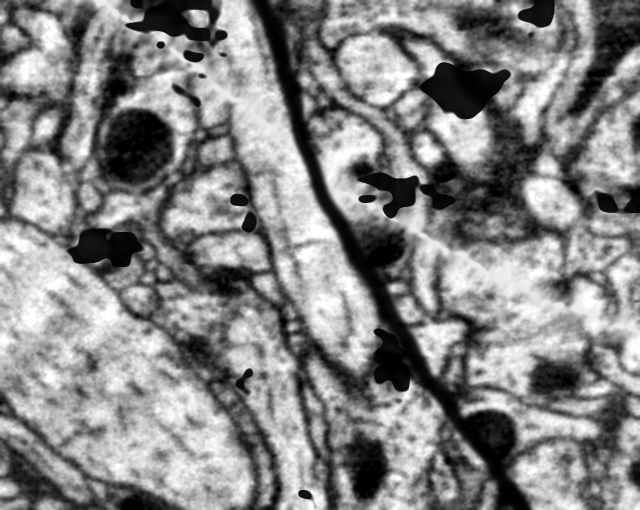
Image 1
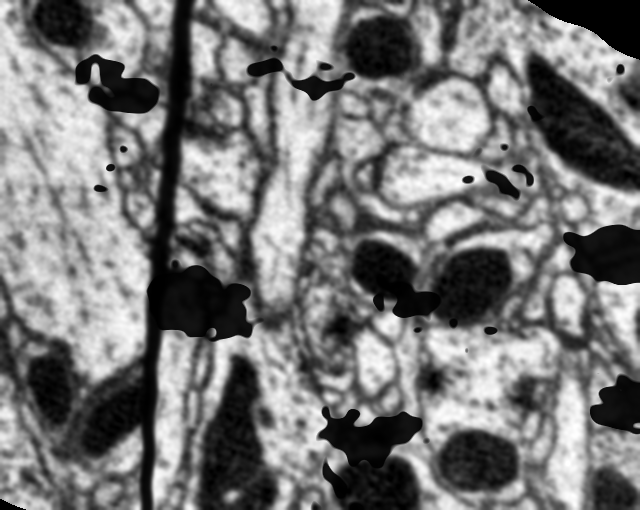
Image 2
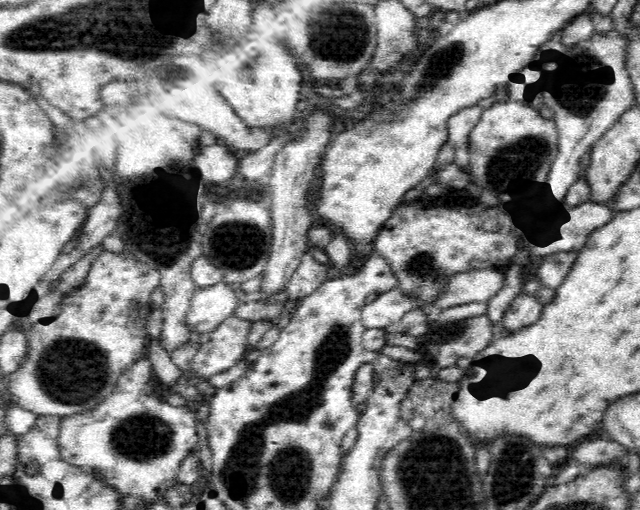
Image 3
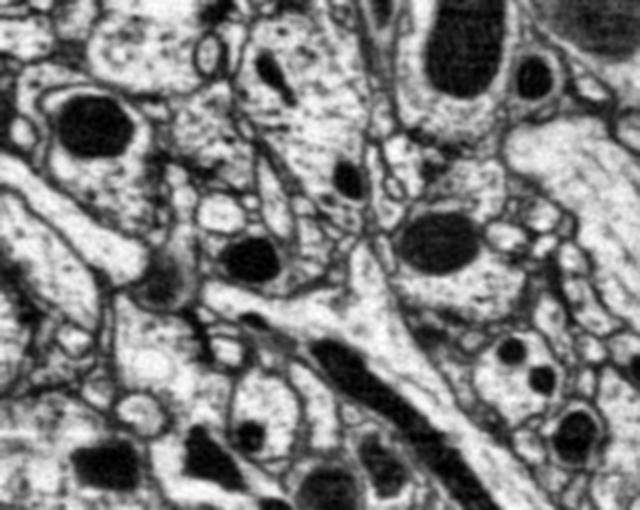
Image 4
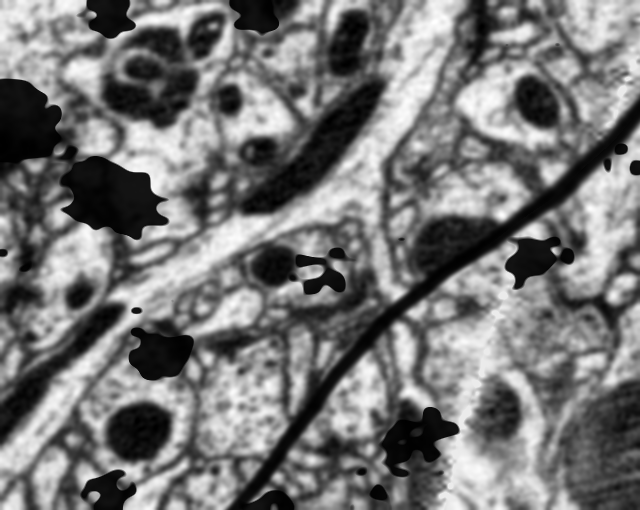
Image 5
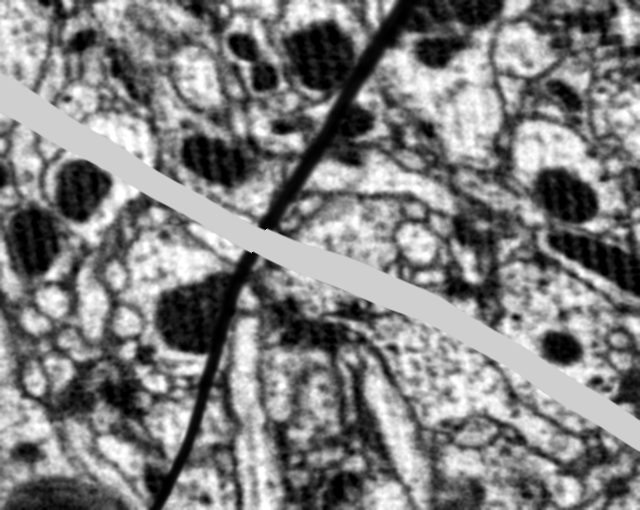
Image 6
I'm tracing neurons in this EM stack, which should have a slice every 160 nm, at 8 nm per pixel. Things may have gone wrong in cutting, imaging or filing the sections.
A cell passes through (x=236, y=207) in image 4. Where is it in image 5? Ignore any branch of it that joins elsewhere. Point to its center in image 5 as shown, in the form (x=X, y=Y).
(x=238, y=309)

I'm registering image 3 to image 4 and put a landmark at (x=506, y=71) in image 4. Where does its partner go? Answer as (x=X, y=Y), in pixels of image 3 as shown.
(x=485, y=457)

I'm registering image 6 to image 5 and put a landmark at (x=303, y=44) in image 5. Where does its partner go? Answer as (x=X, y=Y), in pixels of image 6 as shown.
(x=304, y=44)

